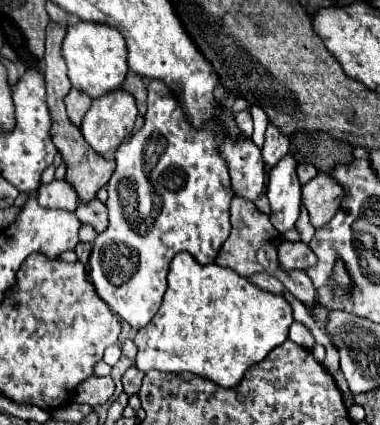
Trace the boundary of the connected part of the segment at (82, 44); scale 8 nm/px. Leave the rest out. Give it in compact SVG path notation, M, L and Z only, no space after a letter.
M76 22L66 32L62 50L68 64L68 78L76 90L88 94L90 98L98 98L122 88L128 74L128 48L118 30L94 22Z

